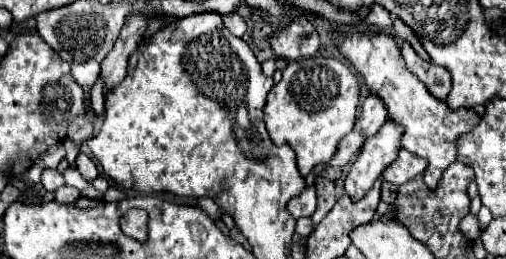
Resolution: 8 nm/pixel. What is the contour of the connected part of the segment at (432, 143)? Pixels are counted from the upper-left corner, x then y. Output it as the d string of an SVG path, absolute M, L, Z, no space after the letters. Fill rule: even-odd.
M335 31L333 41L335 41L335 47L341 51L341 55L363 77L365 85L369 87L369 93L381 97L381 101L385 103L385 107L389 111L389 121L393 121L405 129L403 137L401 137L401 145L407 151L427 159L429 165L423 173L423 179L431 189L435 189L437 181L441 179L441 173L457 159L455 137L459 133L471 131L477 125L479 115L473 109L459 109L459 111L451 109L449 111L445 101L439 101L437 97L429 95L427 87L407 71L401 51L389 33L365 31L365 33L345 33L343 35L343 33Z

